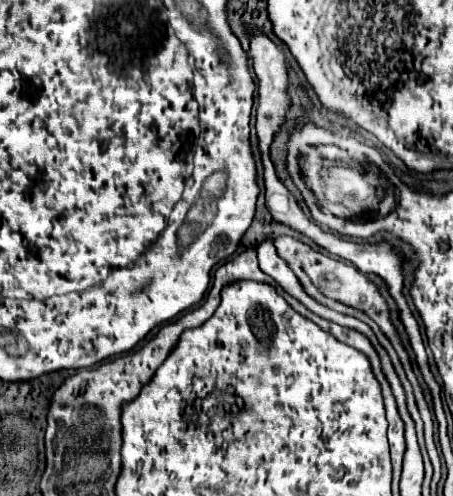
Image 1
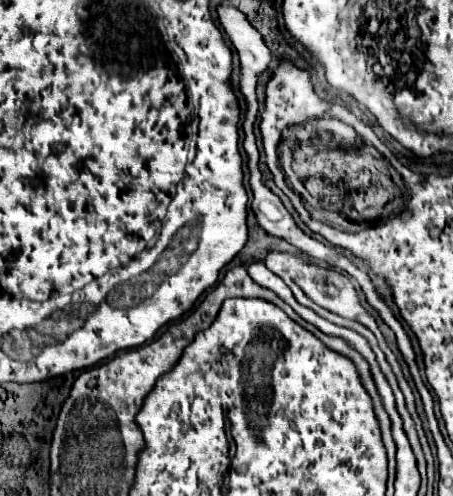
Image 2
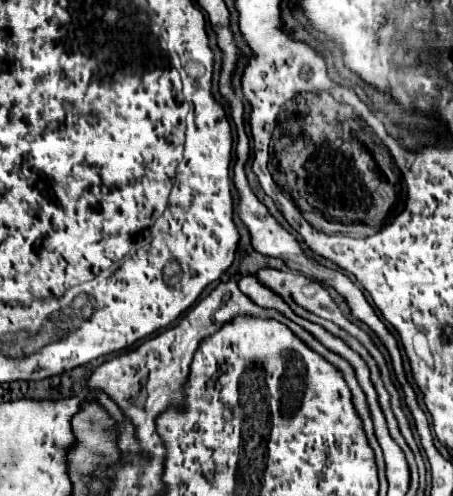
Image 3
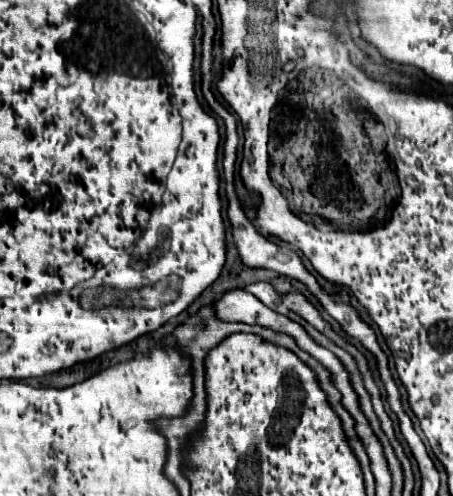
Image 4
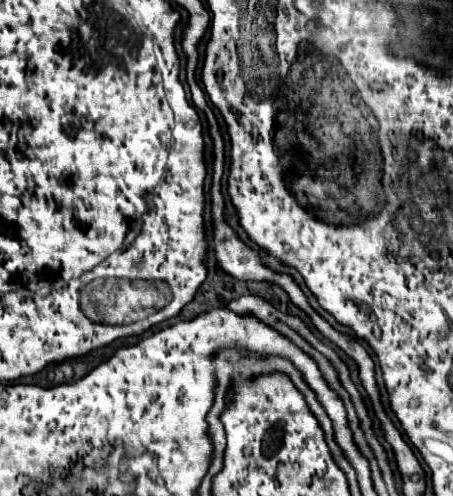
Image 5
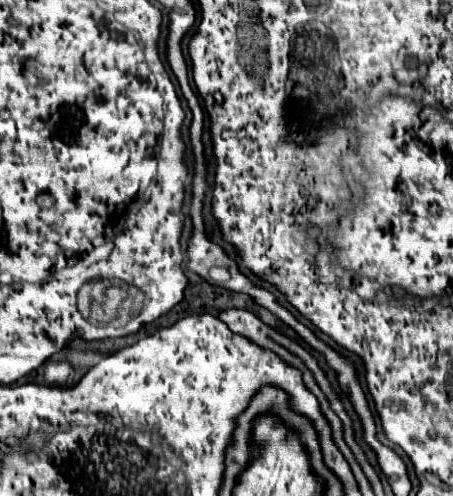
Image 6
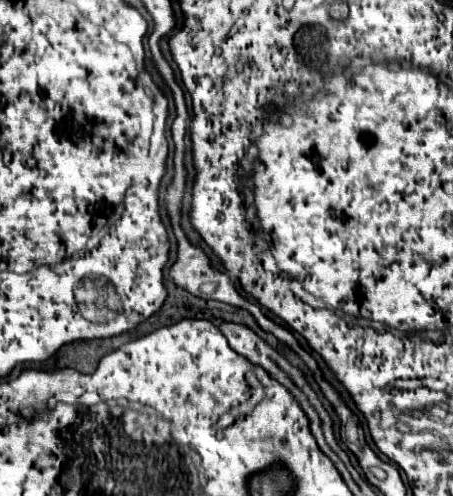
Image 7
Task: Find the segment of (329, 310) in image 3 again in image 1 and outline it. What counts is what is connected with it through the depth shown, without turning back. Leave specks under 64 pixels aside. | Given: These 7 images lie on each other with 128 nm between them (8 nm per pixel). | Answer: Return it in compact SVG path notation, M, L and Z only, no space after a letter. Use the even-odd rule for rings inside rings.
M290 236L276 238L276 252L278 252L278 256L280 256L282 260L286 260L286 264L290 266L290 270L296 274L296 278L298 278L298 282L302 284L304 292L306 292L308 296L312 296L316 302L320 302L320 304L326 306L326 302L332 298L332 300L338 300L338 302L350 306L350 308L362 310L364 314L368 314L368 316L372 318L372 320L368 322L368 326L370 326L370 328L374 330L374 334L378 336L378 342L380 342L380 344L388 346L388 344L392 342L392 346L394 346L394 350L396 350L400 362L402 362L402 366L404 366L404 370L406 370L406 376L408 376L408 380L410 380L410 384L412 384L412 388L414 388L414 396L416 396L416 400L420 400L420 396L424 396L424 394L422 394L422 388L420 388L420 384L418 384L418 380L416 380L416 376L414 376L414 372L412 372L408 354L406 354L406 350L402 348L402 344L400 344L400 340L398 340L398 336L396 336L396 330L394 330L394 326L392 326L392 322L390 322L388 306L386 306L384 298L380 296L378 288L376 288L362 272L356 272L356 268L352 268L352 264L348 264L348 262L344 262L344 260L336 260L334 256L330 256L330 254L326 254L326 252L320 252L320 250L316 250L316 248L310 248L308 244L302 244L300 240L294 240L294 238L290 238ZM288 254L294 254L294 256L288 258ZM306 274L308 274L308 276ZM312 284L314 284L314 286L312 286ZM316 288L318 288L320 292L318 292ZM326 296L328 296L328 298L326 298ZM376 324L378 324L380 328L378 328ZM380 330L382 330L384 334L382 334ZM388 340L390 340L390 342L388 342Z

